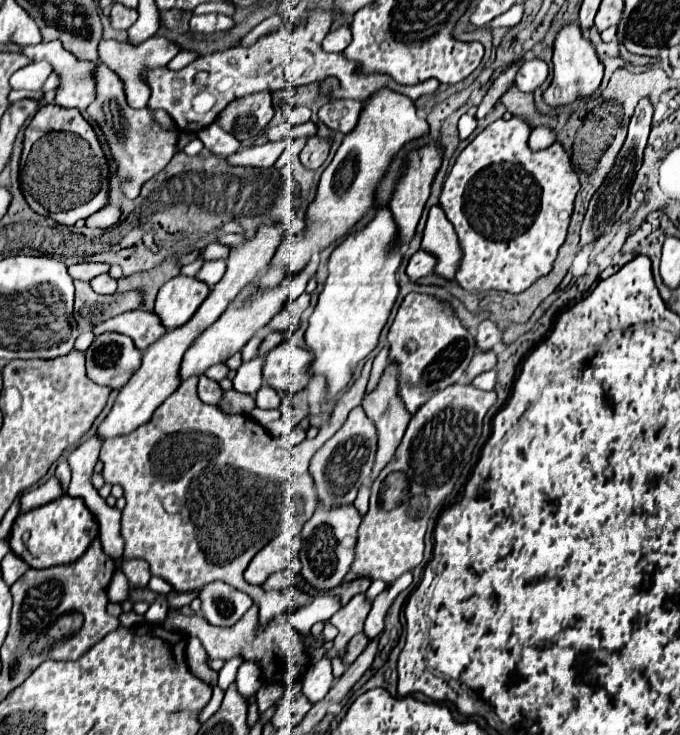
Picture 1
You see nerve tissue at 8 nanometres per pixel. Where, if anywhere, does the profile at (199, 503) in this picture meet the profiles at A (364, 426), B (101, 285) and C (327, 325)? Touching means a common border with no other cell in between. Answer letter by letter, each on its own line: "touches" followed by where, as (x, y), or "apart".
A: touches (321, 446)
B: apart
C: touches (345, 390)

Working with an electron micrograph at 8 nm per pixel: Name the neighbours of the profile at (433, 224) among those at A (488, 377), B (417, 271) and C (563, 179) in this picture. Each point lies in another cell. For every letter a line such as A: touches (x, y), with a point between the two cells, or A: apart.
A: apart
B: touches (432, 254)
C: touches (456, 237)

